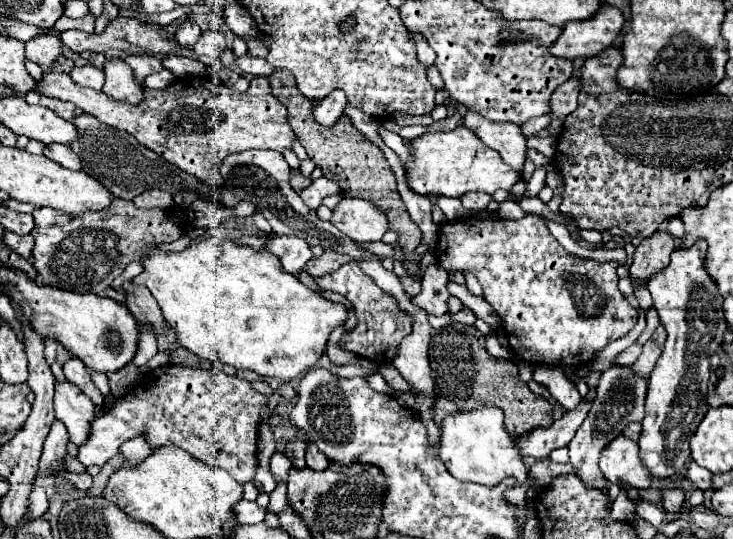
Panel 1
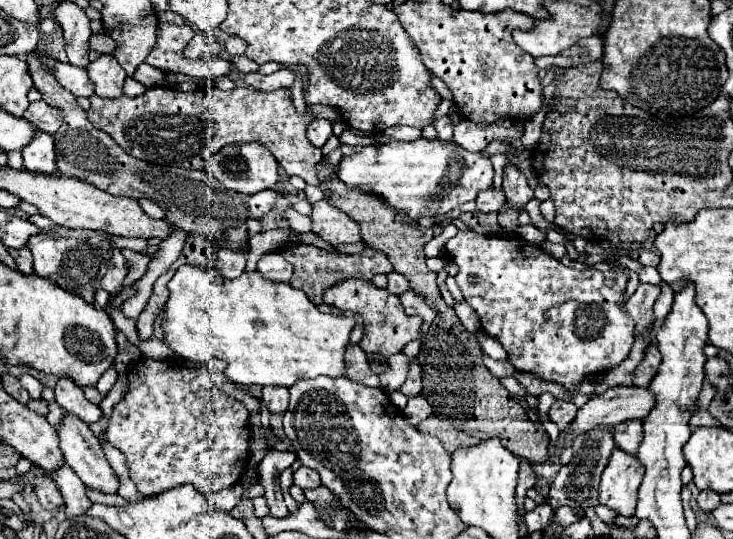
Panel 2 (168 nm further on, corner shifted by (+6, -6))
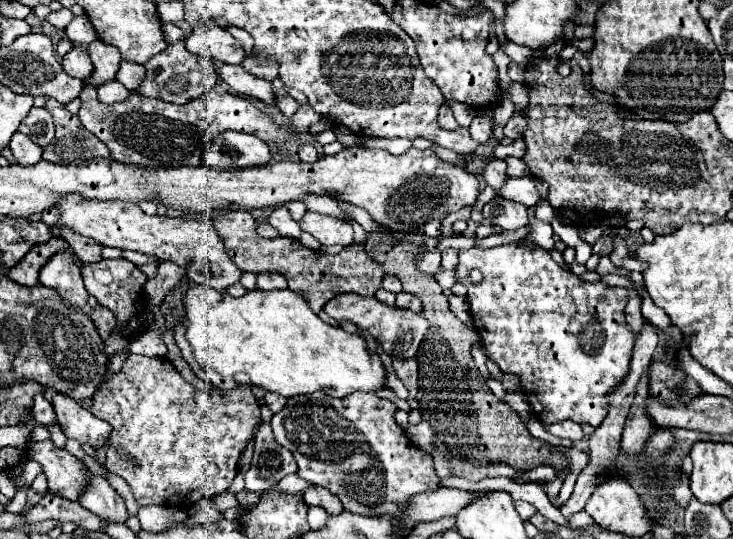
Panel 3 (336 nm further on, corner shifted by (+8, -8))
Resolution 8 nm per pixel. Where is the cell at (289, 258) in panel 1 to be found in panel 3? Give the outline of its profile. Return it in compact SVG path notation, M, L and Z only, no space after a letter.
M260 273L256 279L256 289L260 291L276 291L276 289L286 289L288 283L284 277L278 273Z

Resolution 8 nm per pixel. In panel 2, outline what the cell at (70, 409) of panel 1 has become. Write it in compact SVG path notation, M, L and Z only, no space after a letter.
M64 413L60 425L56 427L58 439L60 439L60 449L64 453L64 461L76 471L76 475L82 479L84 485L98 489L98 491L106 491L106 493L116 493L118 491L118 477L112 471L112 467L108 465L108 459L100 447L100 441L96 439L96 435L90 431L88 423L82 423L82 419L78 419L78 415L70 415Z

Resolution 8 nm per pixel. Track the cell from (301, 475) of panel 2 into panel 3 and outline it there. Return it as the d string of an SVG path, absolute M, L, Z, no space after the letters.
M310 487L304 491L304 501L306 505L318 505L322 509L326 509L330 515L340 515L344 511L344 507L340 505L340 499L332 493L328 493L328 489L324 487Z

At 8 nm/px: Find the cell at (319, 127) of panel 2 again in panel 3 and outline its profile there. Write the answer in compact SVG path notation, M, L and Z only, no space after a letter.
M304 143L304 145L300 147L300 151L298 151L298 157L300 157L300 161L304 161L304 163L314 163L314 161L318 159L318 149L316 149L314 145L310 145L310 143Z

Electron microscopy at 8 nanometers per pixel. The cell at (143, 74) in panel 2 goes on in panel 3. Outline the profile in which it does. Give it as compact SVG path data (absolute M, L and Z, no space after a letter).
M122 61L120 69L116 73L116 81L120 81L126 89L134 91L142 83L144 75L146 75L146 71L144 71L142 65L136 65L136 63L130 63L130 61Z

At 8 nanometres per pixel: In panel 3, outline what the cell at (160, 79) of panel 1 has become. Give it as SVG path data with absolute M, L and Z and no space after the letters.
M108 81L98 87L98 101L102 103L118 103L118 101L124 101L128 95L130 91L118 81Z

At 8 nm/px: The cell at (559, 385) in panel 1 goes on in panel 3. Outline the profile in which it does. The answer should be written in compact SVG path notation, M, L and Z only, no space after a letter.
M562 421L562 423L554 423L554 425L544 425L544 429L550 431L552 435L556 435L556 437L570 439L572 443L584 439L582 427L578 423L574 423L574 421Z

